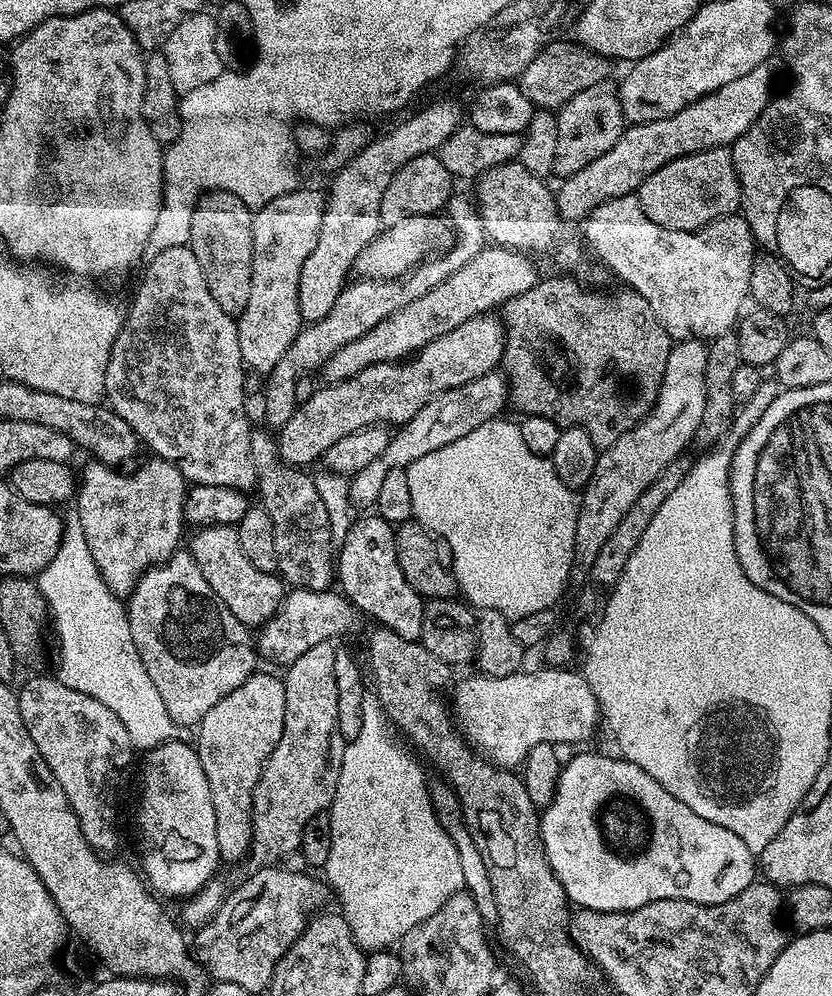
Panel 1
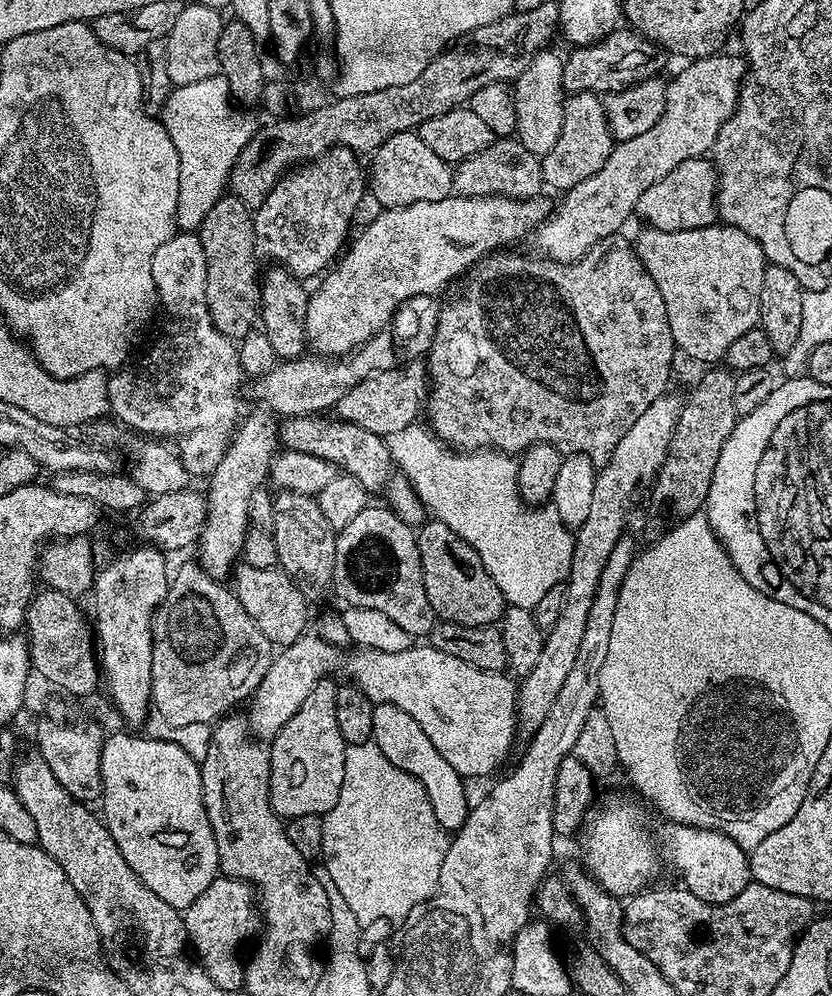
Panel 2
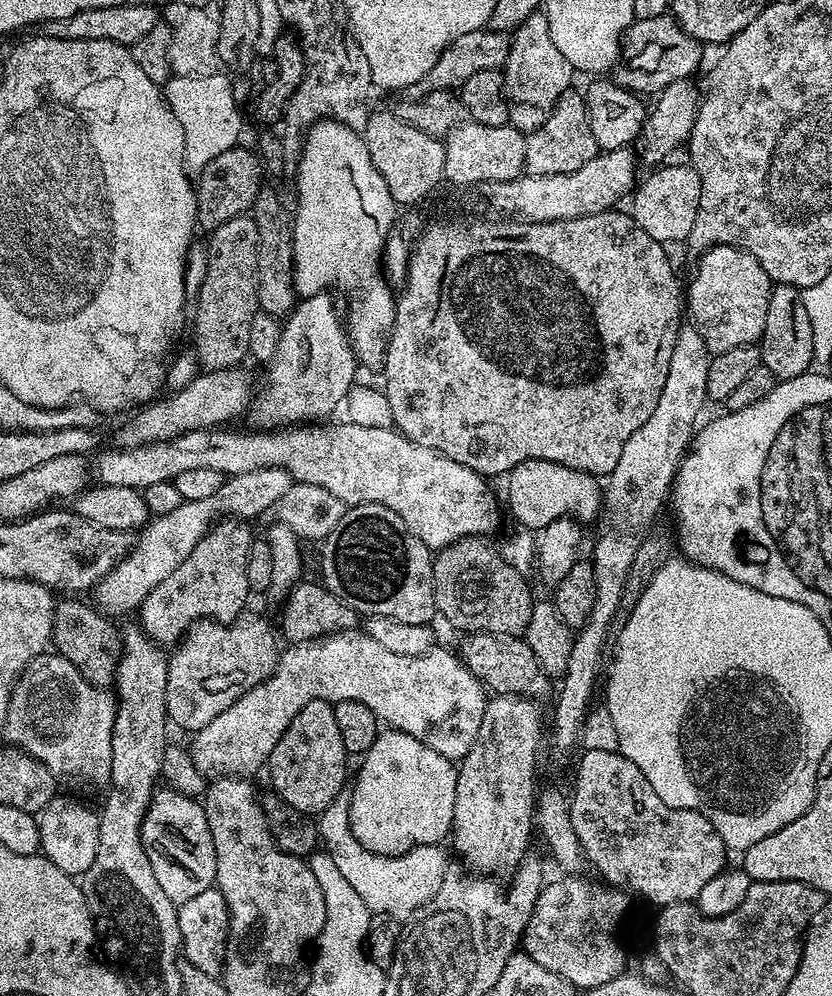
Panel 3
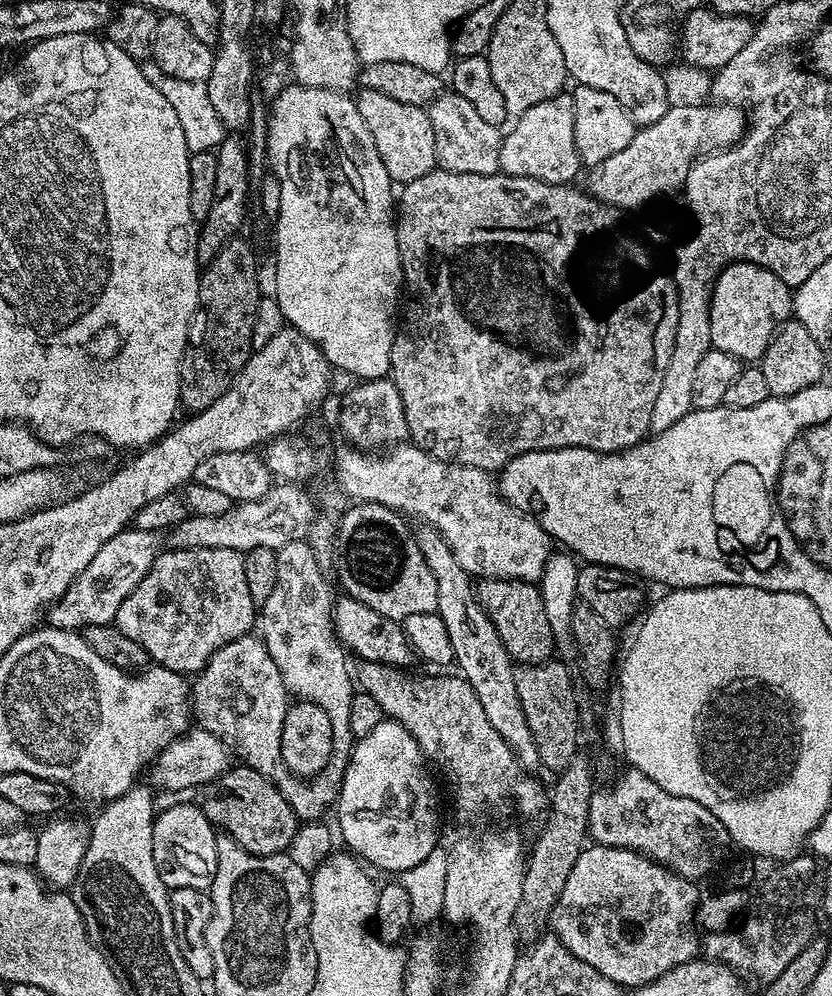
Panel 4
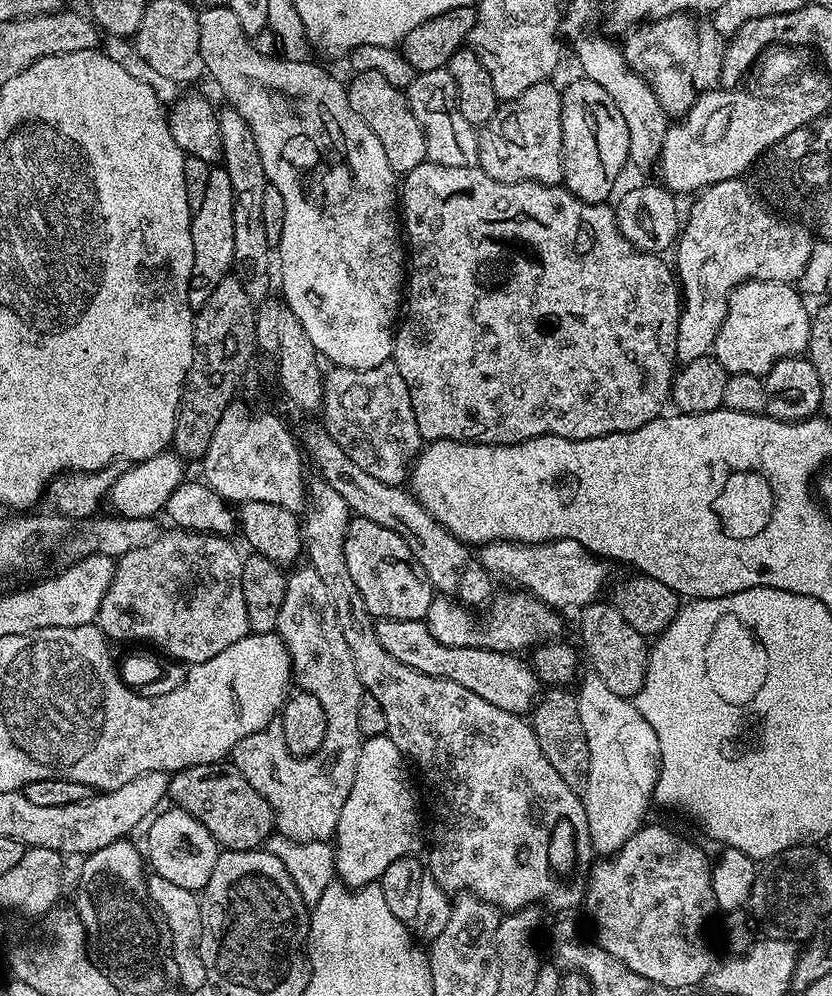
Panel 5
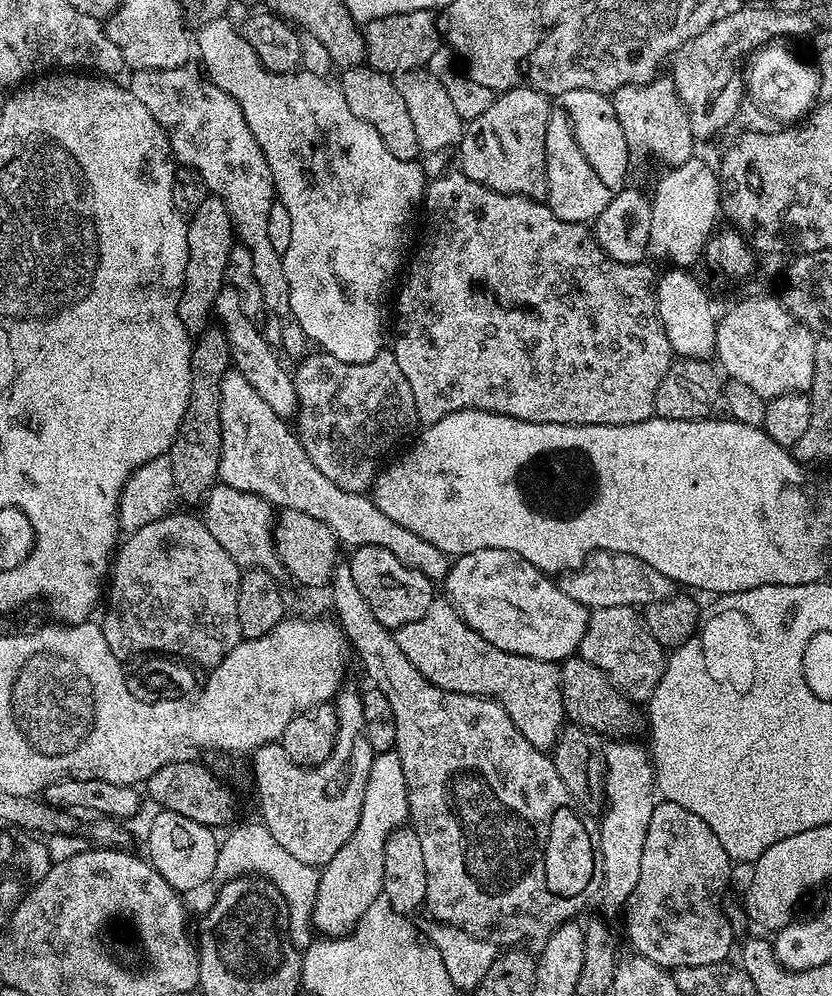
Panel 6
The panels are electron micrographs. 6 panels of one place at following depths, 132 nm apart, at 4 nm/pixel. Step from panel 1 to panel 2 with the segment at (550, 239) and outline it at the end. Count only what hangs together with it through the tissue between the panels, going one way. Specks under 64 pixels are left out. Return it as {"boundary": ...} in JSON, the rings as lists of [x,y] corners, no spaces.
{"boundary":[[[515,138],[493,139],[486,150],[466,158],[455,165],[452,174],[452,190],[458,196],[539,196],[545,187],[542,178],[541,157],[530,154]]]}

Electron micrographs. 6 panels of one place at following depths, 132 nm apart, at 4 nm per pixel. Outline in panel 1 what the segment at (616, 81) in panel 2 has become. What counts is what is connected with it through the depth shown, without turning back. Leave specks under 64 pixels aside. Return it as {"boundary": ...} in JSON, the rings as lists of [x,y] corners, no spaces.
{"boundary":[[[564,39],[550,41],[518,78],[520,89],[537,109],[559,110],[563,104],[570,102],[570,98],[574,98],[574,94],[582,94],[582,90],[598,86],[598,82],[613,75],[613,65],[607,56],[583,48],[579,42]]]}

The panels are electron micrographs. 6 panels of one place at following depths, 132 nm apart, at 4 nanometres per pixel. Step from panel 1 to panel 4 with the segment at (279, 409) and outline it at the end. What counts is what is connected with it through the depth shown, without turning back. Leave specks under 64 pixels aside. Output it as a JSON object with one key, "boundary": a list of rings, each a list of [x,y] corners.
{"boundary":[[[189,548],[179,554],[168,555],[172,556],[167,556],[167,554],[157,556],[156,561],[150,566],[146,578],[142,578],[142,582],[138,582],[138,586],[134,586],[134,590],[130,590],[130,594],[126,594],[126,602],[122,602],[122,606],[118,606],[118,614],[114,623],[118,630],[122,630],[122,634],[126,634],[126,638],[130,638],[133,642],[138,642],[138,646],[142,646],[142,650],[146,650],[149,661],[153,665],[185,674],[199,674],[219,648],[234,642],[238,638],[247,636],[253,631],[254,625],[258,620],[258,606],[250,598],[250,590],[246,587],[246,570],[244,569],[244,558],[241,553],[234,550]]]}

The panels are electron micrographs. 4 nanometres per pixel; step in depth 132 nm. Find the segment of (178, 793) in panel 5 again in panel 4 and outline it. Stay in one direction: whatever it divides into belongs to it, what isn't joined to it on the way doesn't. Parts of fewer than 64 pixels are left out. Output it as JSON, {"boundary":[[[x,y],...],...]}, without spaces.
{"boundary":[[[245,766],[229,767],[221,774],[220,796],[212,796],[202,804],[206,818],[221,833],[230,835],[238,846],[255,856],[279,856],[291,849],[298,821],[291,805],[276,788],[275,782]]]}

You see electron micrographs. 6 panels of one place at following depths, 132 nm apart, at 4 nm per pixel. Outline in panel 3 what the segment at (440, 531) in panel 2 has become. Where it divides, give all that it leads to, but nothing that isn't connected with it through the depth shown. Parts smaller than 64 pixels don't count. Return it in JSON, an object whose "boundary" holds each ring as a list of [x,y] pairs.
{"boundary":[[[463,536],[460,540],[456,540],[450,546],[439,549],[435,553],[432,569],[434,570],[434,602],[436,603],[436,611],[441,617],[445,616],[450,623],[456,628],[461,628],[461,633],[471,634],[474,632],[494,632],[498,636],[520,636],[524,629],[527,628],[532,614],[532,606],[534,603],[534,595],[532,596],[532,588],[528,585],[528,576],[518,571],[515,566],[504,559],[501,549],[495,548],[491,544],[488,536]]]}

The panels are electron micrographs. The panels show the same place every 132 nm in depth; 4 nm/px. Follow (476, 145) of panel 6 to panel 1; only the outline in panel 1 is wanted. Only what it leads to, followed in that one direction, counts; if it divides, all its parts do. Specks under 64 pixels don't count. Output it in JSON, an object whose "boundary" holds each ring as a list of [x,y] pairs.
{"boundary":[[[609,78],[598,82],[598,86],[590,86],[582,90],[582,94],[574,94],[570,102],[566,102],[555,113],[558,126],[558,154],[554,158],[554,173],[557,177],[576,176],[578,170],[590,166],[622,138],[626,121],[620,105],[620,94],[615,79]]]}

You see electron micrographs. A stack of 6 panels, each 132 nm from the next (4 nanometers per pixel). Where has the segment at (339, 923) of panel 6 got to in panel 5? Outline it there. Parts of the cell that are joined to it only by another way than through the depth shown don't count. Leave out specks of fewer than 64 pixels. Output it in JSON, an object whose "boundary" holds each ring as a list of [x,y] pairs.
{"boundary":[[[386,734],[367,737],[363,741],[352,790],[346,798],[342,814],[338,814],[338,826],[334,837],[339,883],[346,884],[353,890],[377,883],[386,866],[390,866],[390,862],[398,862],[398,858],[419,853],[420,806],[406,766],[408,767],[408,764],[404,754]]]}

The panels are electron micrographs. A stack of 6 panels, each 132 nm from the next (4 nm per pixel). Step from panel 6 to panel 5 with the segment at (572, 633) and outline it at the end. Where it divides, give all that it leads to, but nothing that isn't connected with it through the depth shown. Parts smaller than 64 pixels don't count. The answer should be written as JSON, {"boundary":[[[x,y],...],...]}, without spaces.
{"boundary":[[[512,590],[516,592],[504,592],[491,601],[487,609],[488,621],[481,626],[465,605],[454,602],[451,596],[443,594],[433,595],[426,623],[430,634],[442,642],[442,646],[462,646],[463,648],[495,648],[498,652],[511,652],[513,654],[523,653],[531,650],[538,644],[551,641],[560,632],[561,613],[555,608],[549,608],[547,604],[529,596],[523,590]]]}

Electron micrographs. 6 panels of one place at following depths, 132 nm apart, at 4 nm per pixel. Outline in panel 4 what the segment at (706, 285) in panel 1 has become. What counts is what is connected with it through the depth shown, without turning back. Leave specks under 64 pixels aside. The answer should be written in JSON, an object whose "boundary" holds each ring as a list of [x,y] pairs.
{"boundary":[[[733,262],[720,271],[712,286],[710,338],[713,348],[734,354],[742,362],[756,362],[764,355],[776,329],[793,315],[793,289],[778,274],[757,264]]]}

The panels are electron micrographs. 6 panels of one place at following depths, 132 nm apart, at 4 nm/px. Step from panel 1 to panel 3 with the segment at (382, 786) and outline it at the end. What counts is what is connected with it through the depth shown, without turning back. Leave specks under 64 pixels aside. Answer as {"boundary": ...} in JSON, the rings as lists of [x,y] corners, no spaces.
{"boundary":[[[341,794],[337,800],[330,802],[326,810],[318,816],[318,840],[323,851],[334,858],[338,870],[354,886],[354,894],[366,902],[368,911],[384,918],[395,918],[404,922],[416,915],[421,908],[438,894],[438,886],[442,886],[444,873],[449,871],[450,864],[444,857],[444,848],[439,844],[418,846],[414,850],[404,852],[400,856],[383,856],[366,850],[354,838],[350,830],[348,817],[349,797]]]}

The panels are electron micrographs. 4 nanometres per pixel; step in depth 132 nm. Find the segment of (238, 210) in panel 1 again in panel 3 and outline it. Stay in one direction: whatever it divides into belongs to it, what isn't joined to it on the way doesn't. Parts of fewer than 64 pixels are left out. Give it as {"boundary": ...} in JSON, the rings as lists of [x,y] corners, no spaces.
{"boundary":[[[241,214],[222,222],[207,237],[208,265],[206,278],[202,278],[200,293],[194,298],[196,304],[196,325],[192,332],[196,335],[194,355],[199,367],[204,372],[218,372],[227,368],[237,367],[240,360],[249,355],[250,324],[259,309],[258,294],[256,293],[256,271],[258,270],[258,228],[252,221],[251,215]]]}

